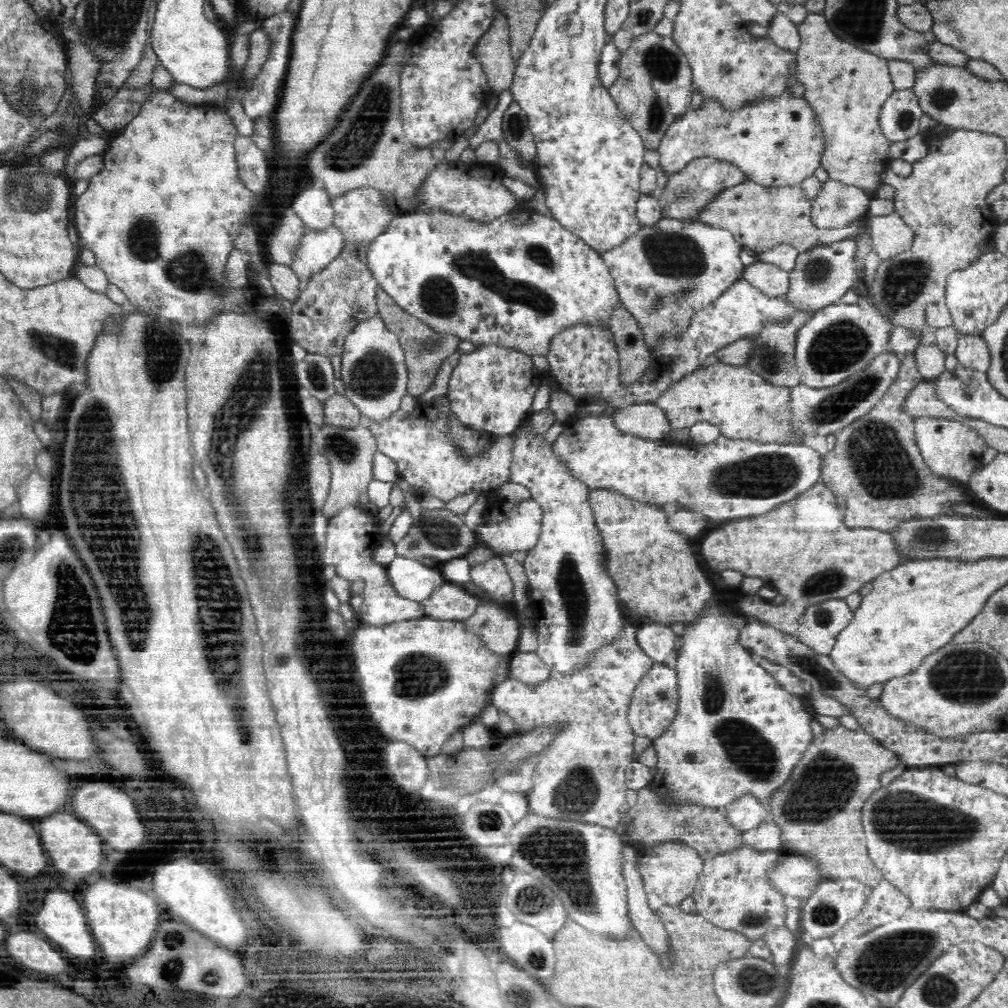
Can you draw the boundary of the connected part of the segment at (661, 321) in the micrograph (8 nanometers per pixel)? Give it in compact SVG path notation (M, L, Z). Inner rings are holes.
M663 218L655 225L648 225L640 227L636 234L628 237L624 242L621 242L618 246L612 247L610 250L604 251L602 258L609 268L609 273L613 276L615 281L615 289L619 294L619 300L622 301L622 305L627 311L630 311L632 317L636 319L642 333L644 333L644 342L648 347L656 346L656 342L659 343L660 334L667 333L680 333L684 330L684 326L687 326L689 320L692 318L696 311L702 310L705 306L712 304L725 290L728 290L732 283L742 279L742 274L745 270L745 265L740 261L740 250L743 248L733 236L732 233L722 228L716 228L704 224L700 221L694 223L689 221L676 221L676 219Z

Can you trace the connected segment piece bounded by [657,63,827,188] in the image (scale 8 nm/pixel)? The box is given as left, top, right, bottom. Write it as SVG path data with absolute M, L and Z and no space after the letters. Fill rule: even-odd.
M796 63L792 64L792 78L788 87L777 97L762 98L760 101L748 102L736 110L728 110L718 98L706 98L696 111L688 110L677 118L666 131L664 138L659 142L659 166L669 176L682 170L690 161L696 158L717 158L728 162L752 180L766 187L780 188L799 185L804 178L811 177L819 169L823 161L824 148L827 138L816 121L816 110L808 105L804 97L796 98L790 93L790 87L797 82Z

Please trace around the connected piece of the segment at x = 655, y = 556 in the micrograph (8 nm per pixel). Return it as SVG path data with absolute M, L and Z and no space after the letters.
M607 489L592 491L588 503L604 541L608 574L619 590L625 620L639 625L694 620L695 614L712 598L712 584L702 572L688 540L668 526L668 513L656 505Z

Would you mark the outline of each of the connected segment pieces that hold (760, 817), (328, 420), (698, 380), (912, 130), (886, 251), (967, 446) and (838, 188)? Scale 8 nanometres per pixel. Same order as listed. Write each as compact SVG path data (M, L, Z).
M743 794L722 809L728 822L741 833L768 819L768 807L752 794Z
M332 394L324 403L324 423L342 429L357 429L365 422L360 411L345 394Z
M716 362L676 382L675 386L660 394L656 404L664 412L672 432L706 422L716 426L721 436L733 440L798 444L803 439L797 434L790 434L793 428L789 426L789 419L792 418L789 396L790 388L774 386L746 365L732 366Z
M895 90L881 106L877 124L879 124L881 134L889 142L900 142L919 133L918 122L920 122L922 116L924 116L924 111L920 108L918 97L916 97L914 90Z
M894 212L882 217L867 218L875 253L886 261L910 250L915 238L914 229Z
M917 418L916 440L921 456L930 470L943 478L964 482L964 485L969 484L972 471L982 464L982 454L989 448L984 438L972 431L968 425L946 418Z
M829 178L827 181L823 182L822 190L818 192L816 199L811 201L811 219L817 227L822 229L842 228L842 226L848 226L848 224L854 223L857 219L866 217L866 213L872 199L882 198L886 200L893 200L894 196L896 196L896 189L888 184L880 184L879 189L871 195L857 186L842 184L841 182L836 182Z

